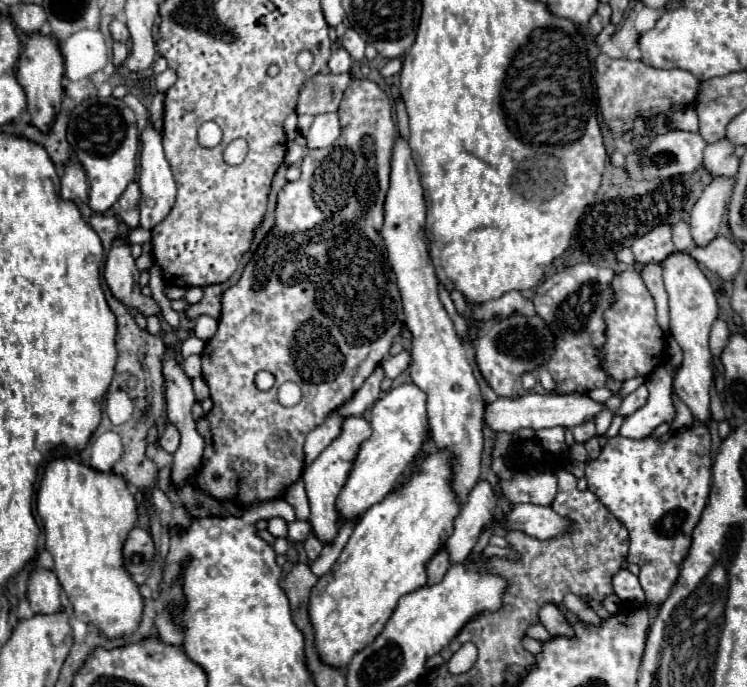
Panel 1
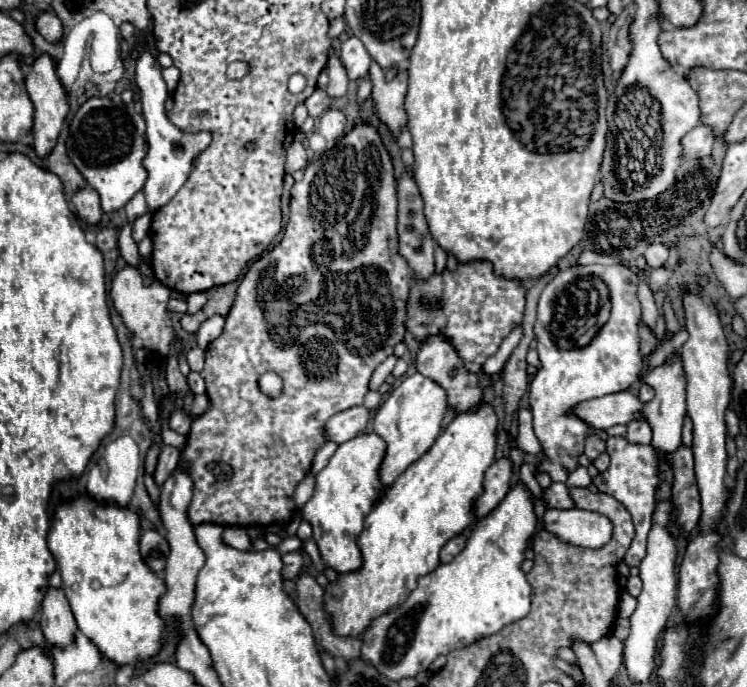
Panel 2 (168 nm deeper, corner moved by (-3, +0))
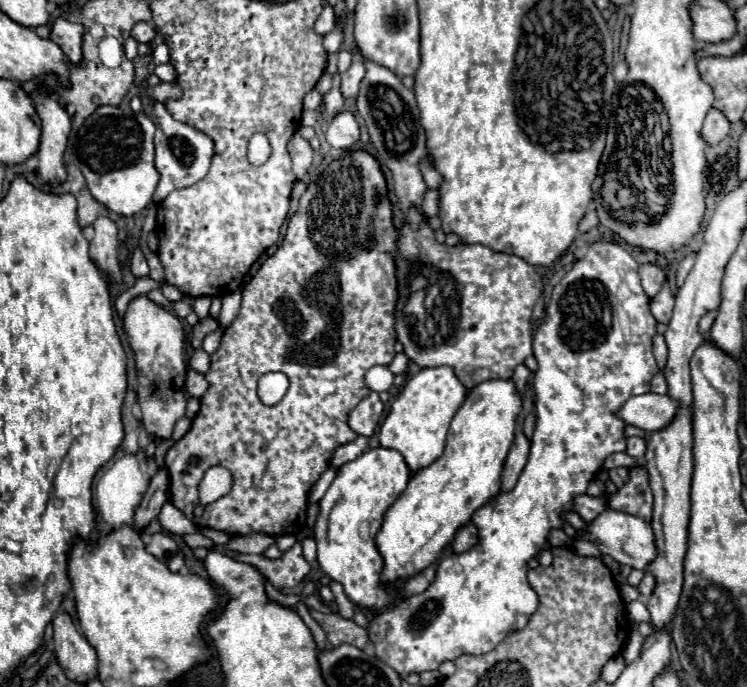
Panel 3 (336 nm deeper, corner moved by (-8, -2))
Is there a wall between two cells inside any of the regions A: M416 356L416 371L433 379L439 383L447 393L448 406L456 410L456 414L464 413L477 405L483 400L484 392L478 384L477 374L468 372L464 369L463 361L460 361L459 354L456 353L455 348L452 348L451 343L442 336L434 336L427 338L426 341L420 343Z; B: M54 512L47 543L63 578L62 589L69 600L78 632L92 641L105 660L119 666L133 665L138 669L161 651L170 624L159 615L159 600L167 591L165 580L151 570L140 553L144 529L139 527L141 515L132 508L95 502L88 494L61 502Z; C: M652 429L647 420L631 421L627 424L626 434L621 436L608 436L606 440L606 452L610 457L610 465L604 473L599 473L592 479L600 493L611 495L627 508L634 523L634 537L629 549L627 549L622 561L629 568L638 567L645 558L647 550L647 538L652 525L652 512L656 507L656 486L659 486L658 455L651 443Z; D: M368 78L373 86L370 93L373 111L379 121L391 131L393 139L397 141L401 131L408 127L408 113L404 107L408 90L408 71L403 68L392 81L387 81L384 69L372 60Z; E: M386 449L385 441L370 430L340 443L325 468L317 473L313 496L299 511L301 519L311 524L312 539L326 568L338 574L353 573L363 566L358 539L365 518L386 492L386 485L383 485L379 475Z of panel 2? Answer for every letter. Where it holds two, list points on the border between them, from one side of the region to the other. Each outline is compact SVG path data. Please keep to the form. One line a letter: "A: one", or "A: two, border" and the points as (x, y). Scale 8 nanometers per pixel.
A: one
B: one
C: two, border (623, 436), (634, 444), (649, 444)
D: one
E: one

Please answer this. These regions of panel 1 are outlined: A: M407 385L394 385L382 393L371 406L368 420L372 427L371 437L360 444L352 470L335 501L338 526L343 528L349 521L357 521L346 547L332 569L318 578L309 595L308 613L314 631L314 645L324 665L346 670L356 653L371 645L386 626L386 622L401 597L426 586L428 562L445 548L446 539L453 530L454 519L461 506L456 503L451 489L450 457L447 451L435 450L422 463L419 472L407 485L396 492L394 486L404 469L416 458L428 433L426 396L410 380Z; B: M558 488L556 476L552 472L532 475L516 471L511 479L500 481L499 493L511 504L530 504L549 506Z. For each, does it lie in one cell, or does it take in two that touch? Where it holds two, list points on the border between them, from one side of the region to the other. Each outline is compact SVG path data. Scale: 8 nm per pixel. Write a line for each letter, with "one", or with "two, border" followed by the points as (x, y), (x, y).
A: two, border (394, 490), (381, 501), (376, 502), (358, 521)
B: one

